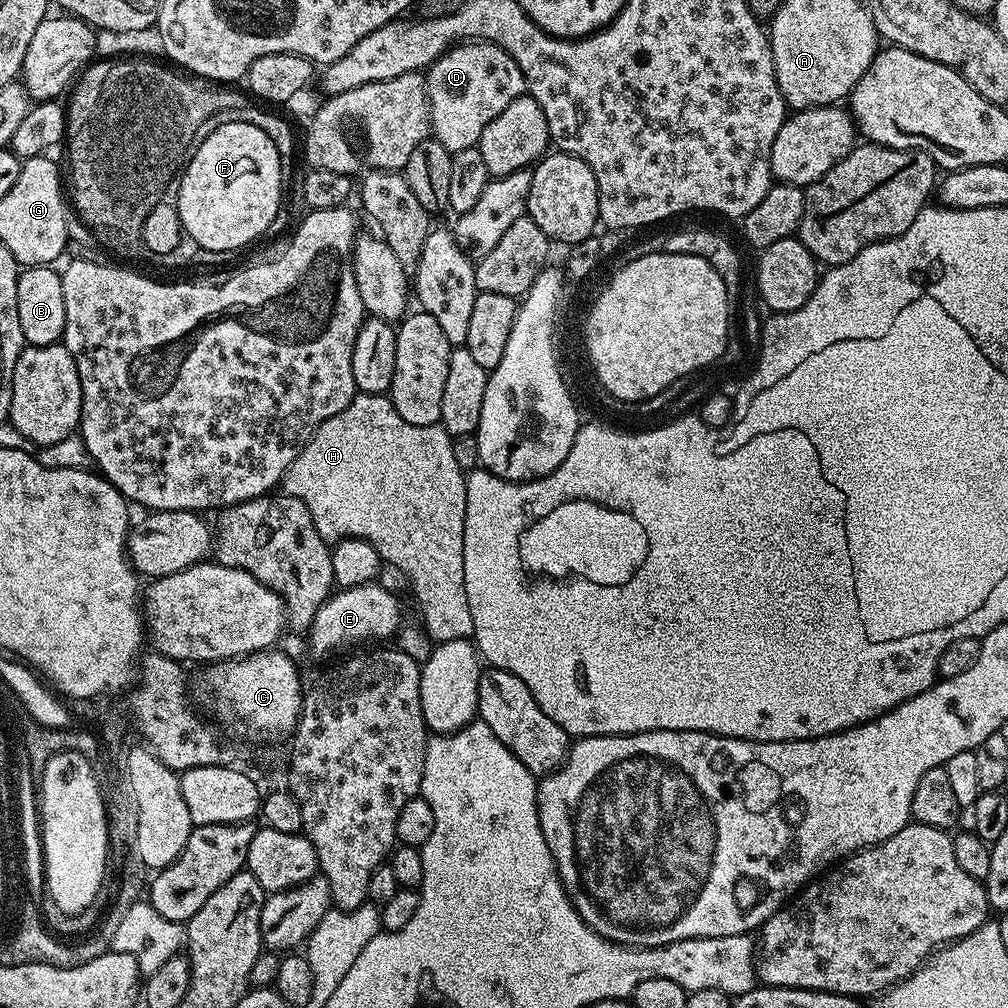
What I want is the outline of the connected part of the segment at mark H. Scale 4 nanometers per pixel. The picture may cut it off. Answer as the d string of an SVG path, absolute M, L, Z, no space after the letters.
M360 392L334 418L322 422L318 430L310 438L307 446L298 454L296 461L291 464L282 477L282 488L287 495L298 498L310 510L310 518L314 518L314 526L318 534L329 542L344 540L347 536L362 538L378 550L381 561L385 565L393 564L402 575L408 576L408 584L416 595L416 604L420 607L420 616L424 619L423 631L429 641L441 644L442 642L454 642L455 640L467 640L474 633L474 617L470 614L470 602L468 601L468 587L464 581L464 523L466 522L466 472L458 466L454 459L453 437L448 435L440 424L430 426L414 426L394 410L391 399L387 395L375 396L369 392Z

